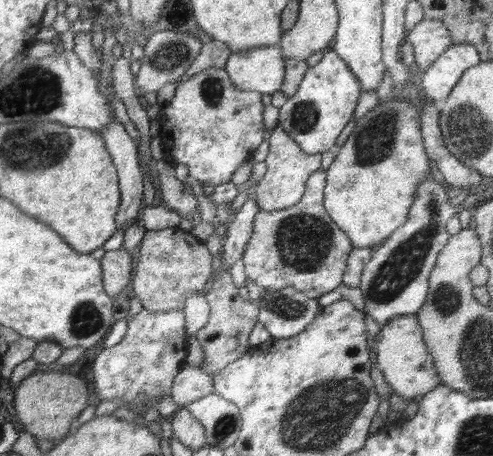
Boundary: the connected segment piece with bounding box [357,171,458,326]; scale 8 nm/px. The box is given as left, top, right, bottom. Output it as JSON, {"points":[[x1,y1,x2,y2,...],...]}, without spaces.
{"points":[[431,173,417,188,409,218,378,246,365,264,357,286,365,302,365,311,380,326,398,315,414,315,424,306,429,296,429,277,436,267,440,252,452,238,444,228,446,222,458,212,456,205,446,204,446,188,434,182,436,174]]}

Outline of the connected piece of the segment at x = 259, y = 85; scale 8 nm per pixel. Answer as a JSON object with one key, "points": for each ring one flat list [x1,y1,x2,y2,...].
{"points":[[278,44,235,52,225,70,243,91,272,94,284,82,284,58]]}

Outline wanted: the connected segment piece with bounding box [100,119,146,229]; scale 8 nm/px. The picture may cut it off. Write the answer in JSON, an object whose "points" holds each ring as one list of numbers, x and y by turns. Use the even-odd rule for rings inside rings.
{"points":[[116,119,110,128,101,130,108,144,108,149,114,157,121,177,122,204,118,213,119,229,137,222,142,212,144,202,144,172,142,172,140,148,126,130,126,124]]}

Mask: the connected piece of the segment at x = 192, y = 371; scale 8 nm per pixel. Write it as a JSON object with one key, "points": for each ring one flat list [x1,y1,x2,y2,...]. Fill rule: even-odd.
{"points":[[190,364,180,375,177,375,173,386,174,400,184,408,216,392,215,377,208,374,204,368]]}

